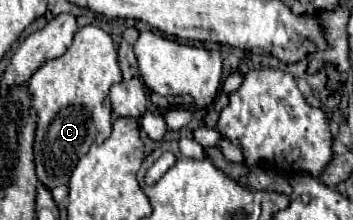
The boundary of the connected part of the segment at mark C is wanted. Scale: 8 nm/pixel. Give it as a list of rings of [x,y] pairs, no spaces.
[[[84,26],[76,32],[72,46],[64,56],[46,62],[40,70],[36,70],[28,82],[30,106],[36,112],[36,140],[34,140],[34,164],[36,176],[42,186],[54,190],[56,186],[66,186],[72,170],[78,160],[88,152],[94,142],[102,142],[106,138],[106,126],[112,126],[112,104],[108,98],[110,86],[122,82],[120,68],[116,66],[116,48],[112,38],[98,26]]]

